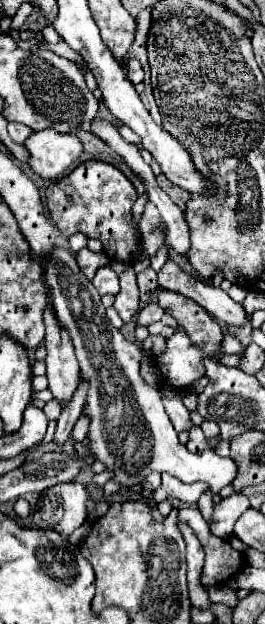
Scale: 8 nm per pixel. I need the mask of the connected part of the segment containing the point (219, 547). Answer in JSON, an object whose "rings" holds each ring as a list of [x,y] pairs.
{"rings":[[[182,507],[178,511],[178,521],[186,521],[188,527],[196,533],[198,541],[204,545],[206,563],[202,583],[206,587],[230,581],[238,571],[248,565],[242,551],[236,551],[226,539],[220,539],[210,533],[208,523],[196,507]]]}

